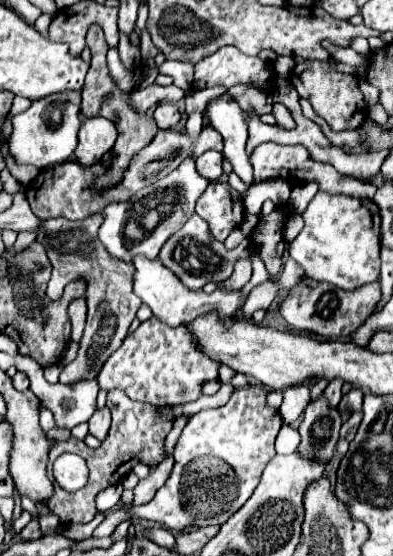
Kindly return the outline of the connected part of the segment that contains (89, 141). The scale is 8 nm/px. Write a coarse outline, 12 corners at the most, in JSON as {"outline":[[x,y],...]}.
{"outline":[[88,118],[78,132],[76,160],[88,166],[116,142],[116,126]]}

